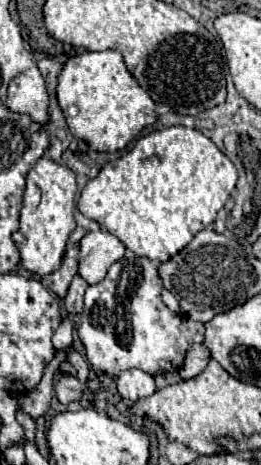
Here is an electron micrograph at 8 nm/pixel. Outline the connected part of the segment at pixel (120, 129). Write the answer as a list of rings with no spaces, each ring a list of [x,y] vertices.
[[[117,50],[83,52],[69,58],[57,80],[57,102],[73,136],[85,140],[97,152],[123,150],[157,118],[155,102],[129,74]]]

